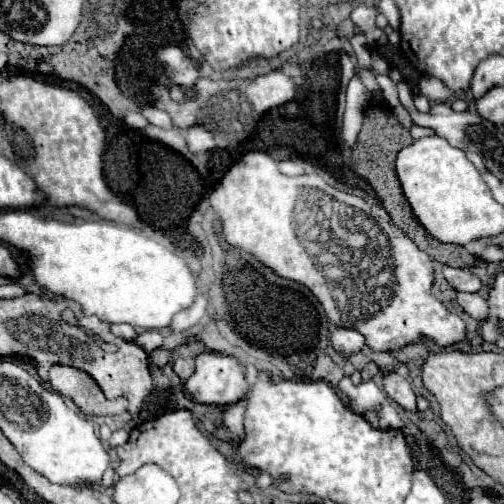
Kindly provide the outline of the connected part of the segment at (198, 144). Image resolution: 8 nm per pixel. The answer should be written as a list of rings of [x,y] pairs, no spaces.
[[[195,124],[191,128],[185,130],[185,136],[187,136],[187,146],[193,154],[197,152],[207,152],[207,150],[213,150],[215,148],[215,140],[213,140],[213,134],[209,130],[205,130],[201,124]]]

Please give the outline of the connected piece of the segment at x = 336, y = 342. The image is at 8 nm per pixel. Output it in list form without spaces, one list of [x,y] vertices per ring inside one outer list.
[[[337,328],[331,332],[331,346],[335,352],[343,358],[349,358],[357,354],[365,344],[365,338],[357,330],[347,330],[347,328]]]

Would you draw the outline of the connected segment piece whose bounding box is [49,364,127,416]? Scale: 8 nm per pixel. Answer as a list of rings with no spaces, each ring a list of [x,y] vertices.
[[[59,364],[53,366],[49,372],[49,384],[61,396],[69,396],[75,406],[87,416],[115,416],[127,410],[125,398],[109,402],[95,380],[77,368]]]

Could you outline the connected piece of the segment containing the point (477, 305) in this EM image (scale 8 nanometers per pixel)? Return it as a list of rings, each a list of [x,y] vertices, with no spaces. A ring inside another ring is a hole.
[[[485,290],[477,292],[477,294],[465,294],[465,292],[457,292],[457,302],[461,304],[461,308],[475,320],[483,322],[489,314],[489,306],[487,306],[487,294]]]

